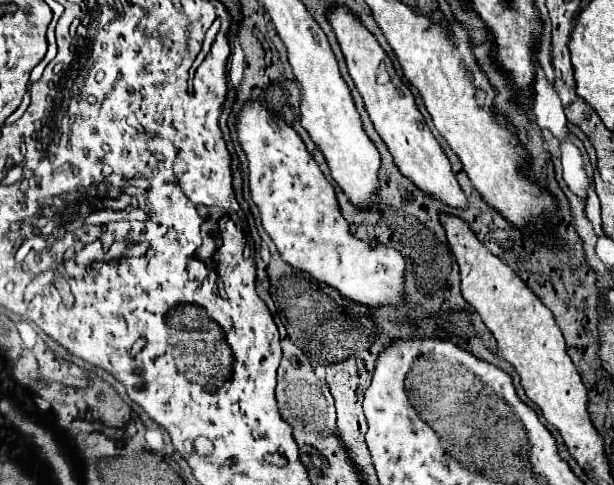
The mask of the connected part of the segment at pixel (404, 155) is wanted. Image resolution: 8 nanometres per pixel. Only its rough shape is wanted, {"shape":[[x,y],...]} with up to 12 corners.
{"shape":[[330,10],[348,72],[400,174],[466,210],[438,140],[376,38]]}

